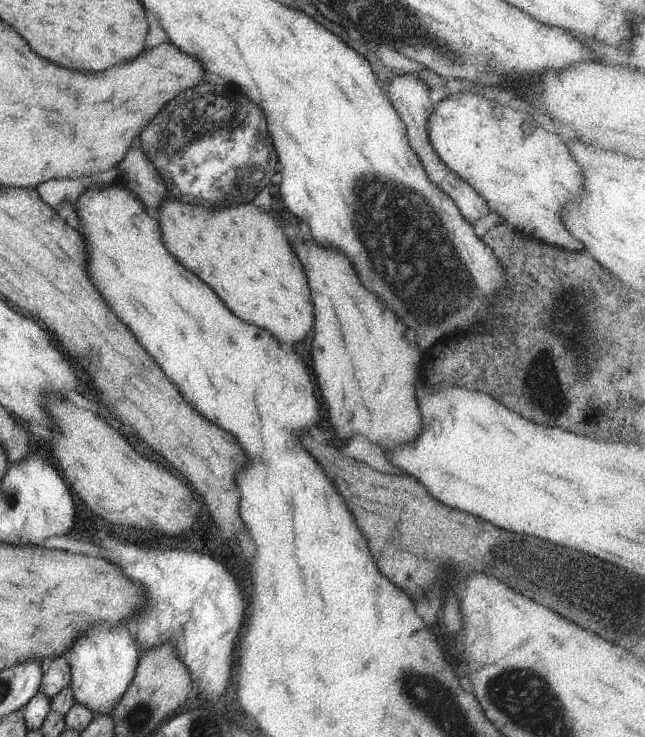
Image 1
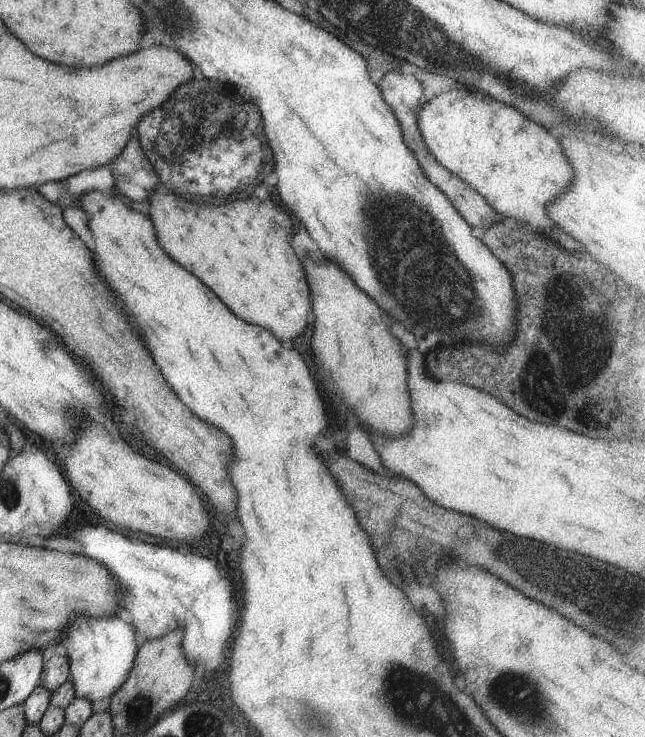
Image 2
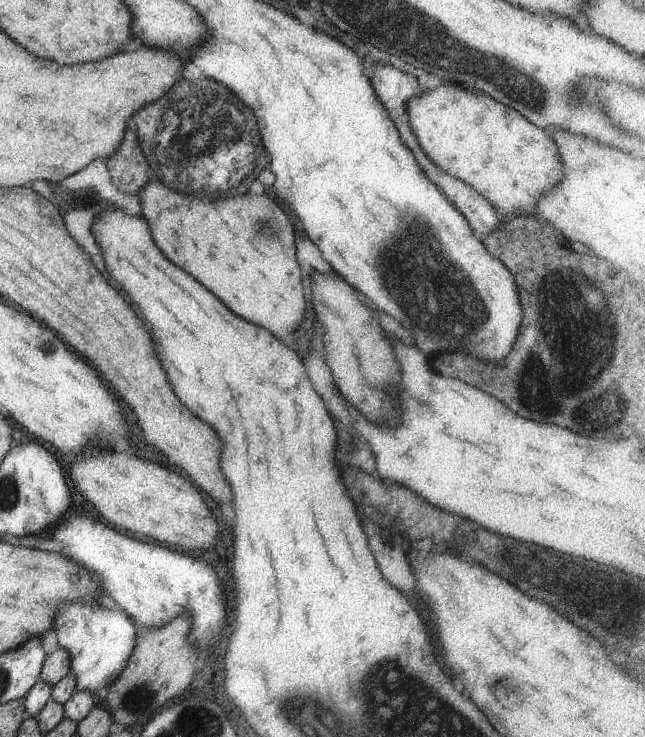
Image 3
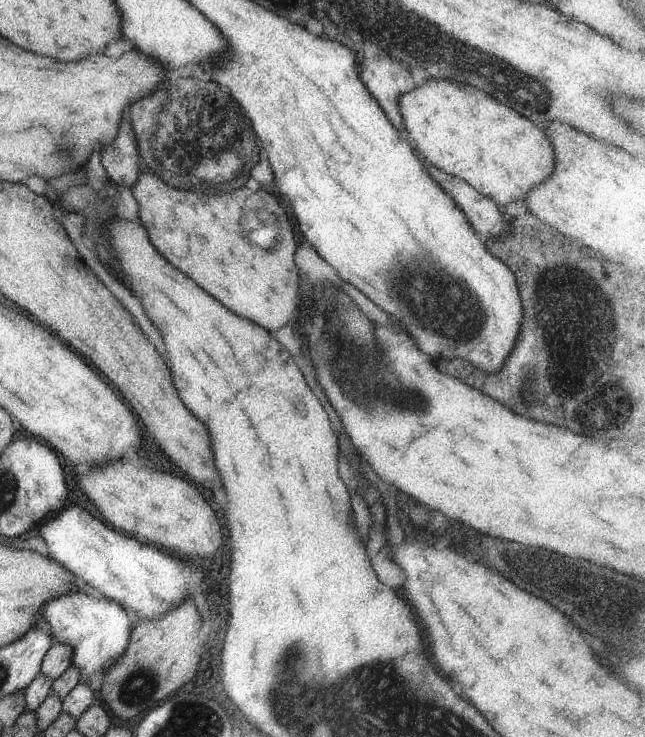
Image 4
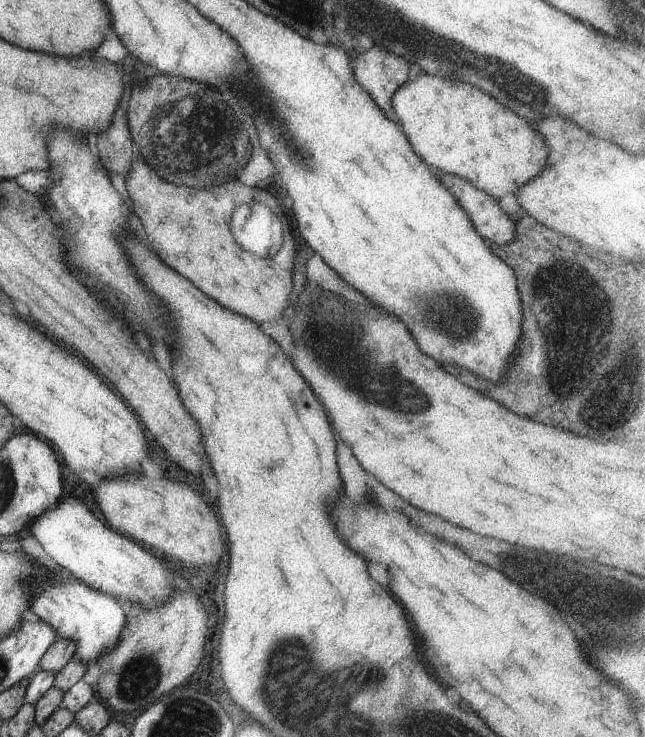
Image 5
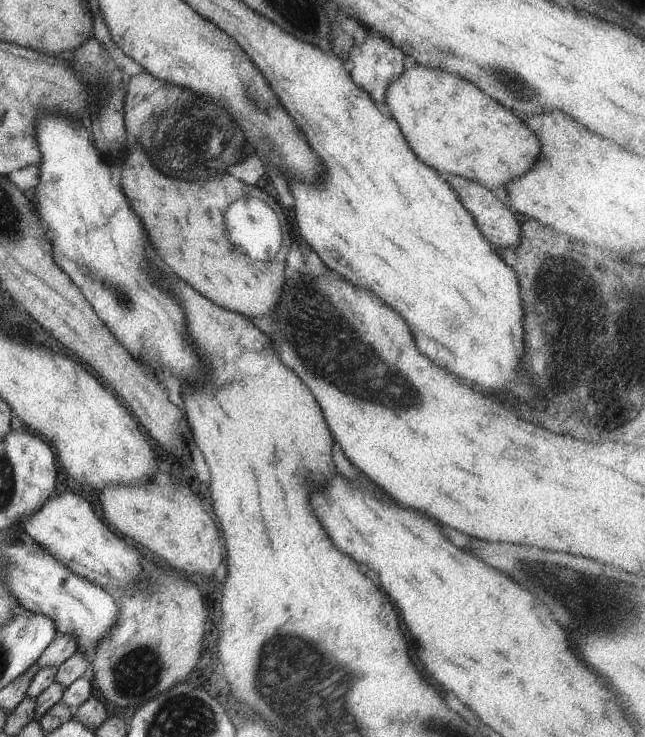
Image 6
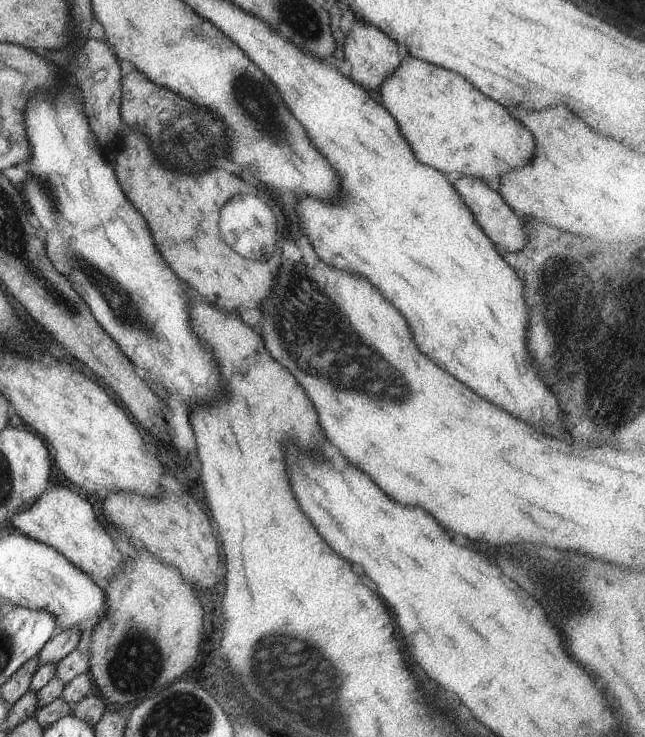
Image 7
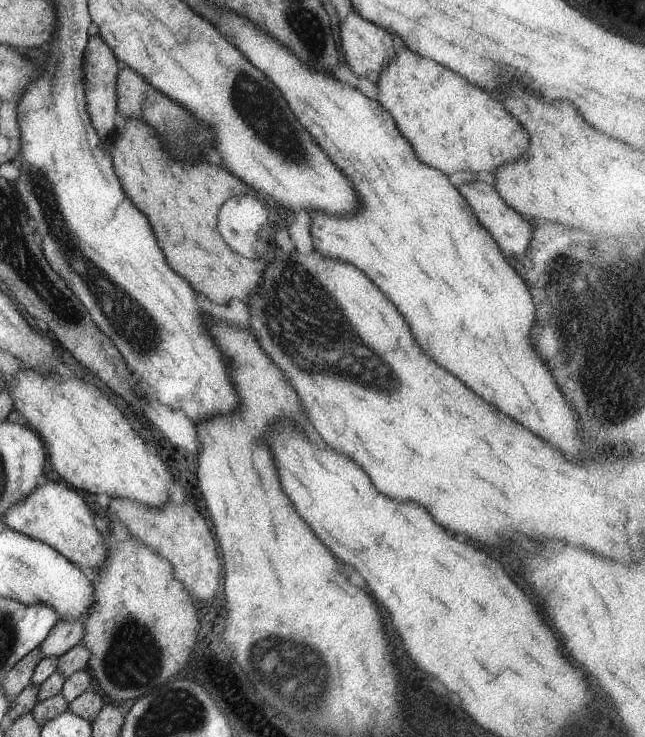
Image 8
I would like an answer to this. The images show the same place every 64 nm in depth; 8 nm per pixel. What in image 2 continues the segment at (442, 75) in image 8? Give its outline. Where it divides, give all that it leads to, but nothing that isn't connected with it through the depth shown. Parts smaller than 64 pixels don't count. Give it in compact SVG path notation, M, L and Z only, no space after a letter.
M453 89L440 94L423 104L418 118L421 135L434 158L479 192L496 213L503 214L505 218L521 225L526 224L539 235L562 248L567 248L570 252L584 250L585 246L567 235L548 214L547 206L558 199L558 196L568 192L575 172L560 142L554 140L554 136L550 136L548 130L544 130L542 126L538 128L536 122L522 114L516 107L501 103L478 90Z

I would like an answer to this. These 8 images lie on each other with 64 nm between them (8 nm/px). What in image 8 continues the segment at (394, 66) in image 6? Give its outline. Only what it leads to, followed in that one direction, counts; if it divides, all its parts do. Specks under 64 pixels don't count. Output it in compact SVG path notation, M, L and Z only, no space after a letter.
M350 12L346 20L341 20L341 45L344 52L344 60L350 65L355 76L360 78L364 76L366 80L377 84L380 73L387 67L389 61L395 57L394 40L388 32L384 32L382 28L378 28L372 22L366 22L364 18L360 18L356 12Z

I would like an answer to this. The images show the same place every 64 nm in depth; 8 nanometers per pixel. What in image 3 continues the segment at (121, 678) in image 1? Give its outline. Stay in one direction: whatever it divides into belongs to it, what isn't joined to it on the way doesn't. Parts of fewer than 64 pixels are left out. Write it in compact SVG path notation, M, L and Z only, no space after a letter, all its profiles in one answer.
M79 602L60 603L52 630L56 633L59 646L65 648L70 655L70 673L76 679L77 692L88 691L92 694L110 687L118 678L118 675L126 668L127 660L132 656L138 637L136 625L128 615L122 614L120 609L110 610L100 603L96 605Z

